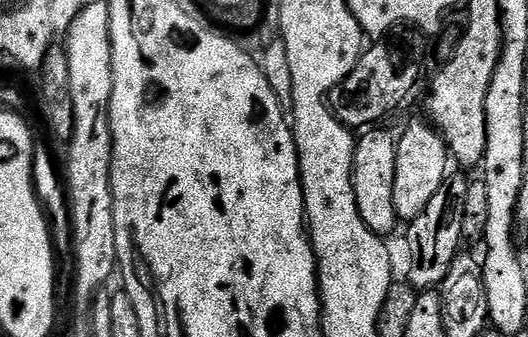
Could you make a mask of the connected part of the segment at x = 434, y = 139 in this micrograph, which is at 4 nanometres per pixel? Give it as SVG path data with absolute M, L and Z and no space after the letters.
M430 123L411 124L404 130L403 136L398 137L399 145L397 146L397 166L395 167L395 177L393 178L393 206L397 210L400 221L410 222L415 219L418 213L425 210L425 206L429 206L429 200L433 198L441 185L449 176L447 170L447 160L449 164L449 156L447 151L447 143L443 141L442 136Z

